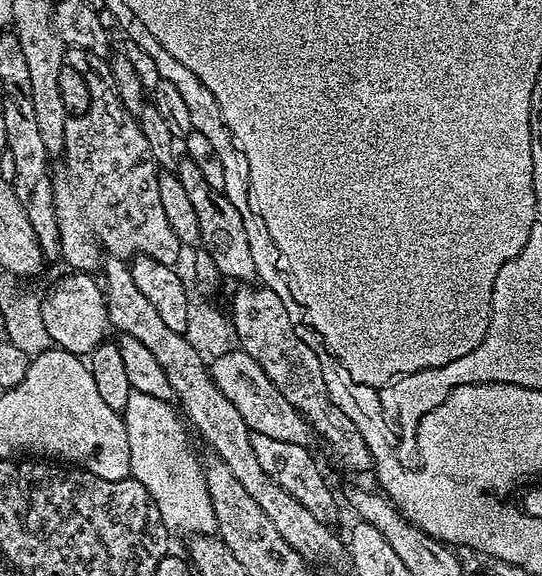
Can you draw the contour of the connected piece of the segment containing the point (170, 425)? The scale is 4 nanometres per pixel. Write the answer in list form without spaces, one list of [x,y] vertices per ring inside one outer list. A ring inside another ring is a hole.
[[[135,391],[130,394],[122,414],[126,438],[130,442],[130,476],[150,490],[150,498],[154,498],[167,528],[181,528],[187,534],[200,534],[215,529],[216,515],[204,481],[201,461],[196,461],[192,444],[188,441],[189,429],[181,413],[175,408],[176,413],[172,408],[171,403],[160,398]]]

